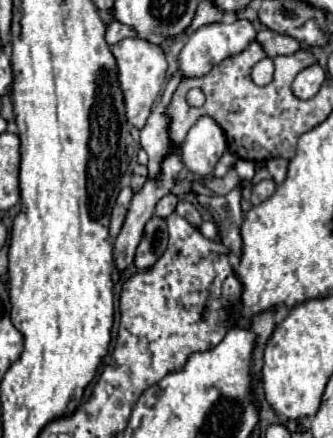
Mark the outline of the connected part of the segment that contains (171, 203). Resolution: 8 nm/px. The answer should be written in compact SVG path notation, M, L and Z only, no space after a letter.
M166 194L166 196L160 198L158 204L156 204L156 216L162 216L162 218L170 216L170 214L176 210L178 202L180 202L180 198L178 198L176 194Z

